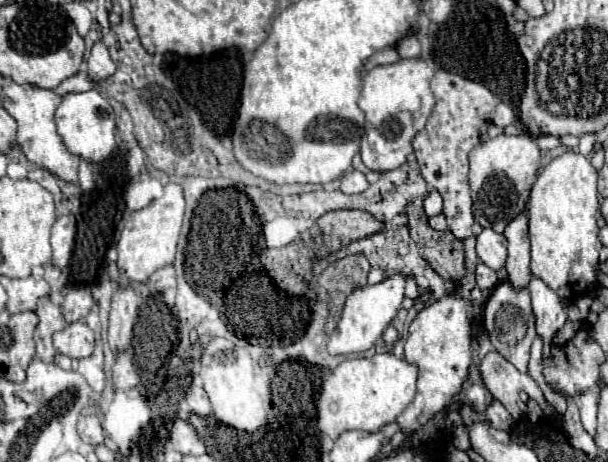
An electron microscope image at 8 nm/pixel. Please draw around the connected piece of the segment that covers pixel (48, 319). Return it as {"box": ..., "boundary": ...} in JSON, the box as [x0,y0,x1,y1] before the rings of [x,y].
{"box":[34,297,66,363],"boundary":[[[48,297],[46,301],[38,303],[36,315],[40,319],[36,331],[34,331],[34,341],[36,341],[36,355],[46,361],[46,363],[54,363],[56,359],[56,349],[52,345],[52,335],[60,329],[66,327],[66,321],[60,313],[60,307],[54,305]]]}

